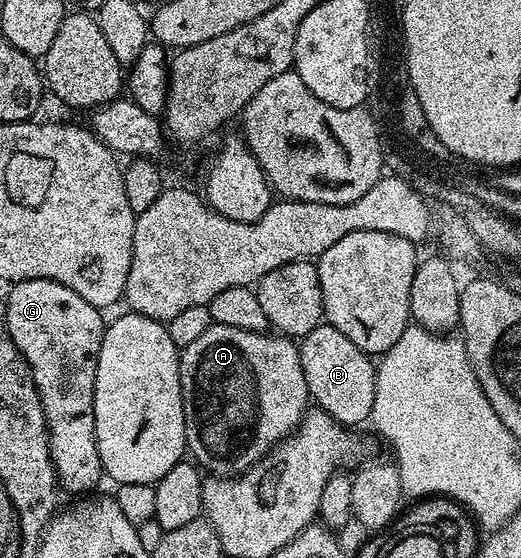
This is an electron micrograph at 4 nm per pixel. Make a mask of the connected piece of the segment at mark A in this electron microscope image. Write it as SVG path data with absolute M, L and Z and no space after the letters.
M214 323L208 333L181 348L178 364L186 446L189 454L195 455L197 466L214 477L237 477L262 462L273 447L302 424L312 403L308 381L304 381L304 369L300 365L298 343L281 333L232 329L232 325Z

